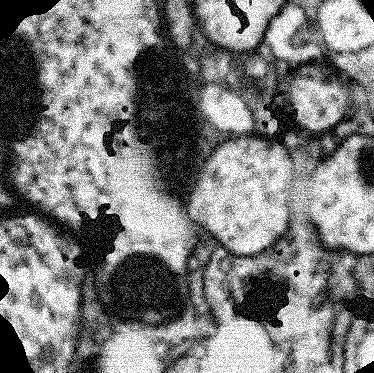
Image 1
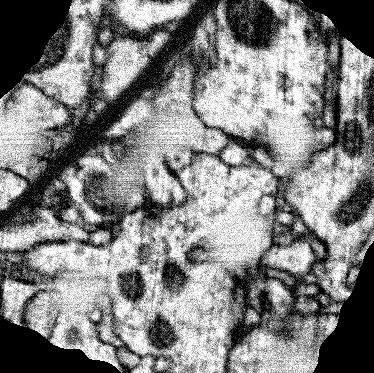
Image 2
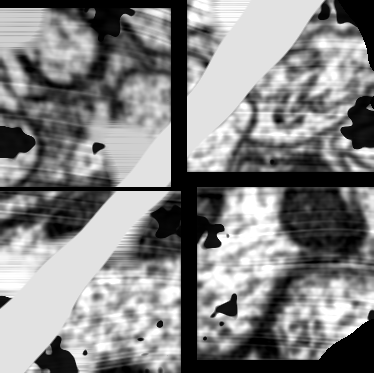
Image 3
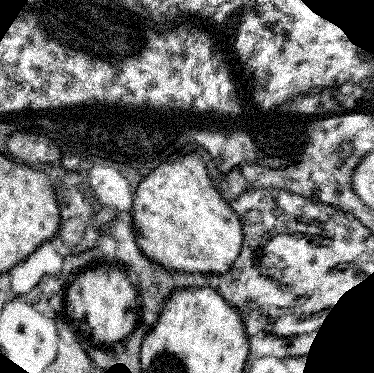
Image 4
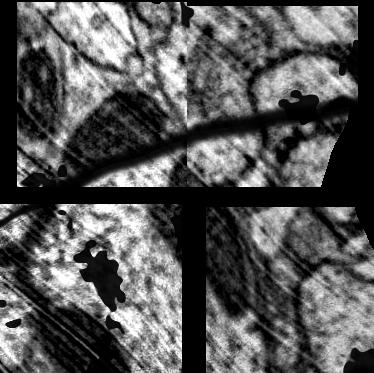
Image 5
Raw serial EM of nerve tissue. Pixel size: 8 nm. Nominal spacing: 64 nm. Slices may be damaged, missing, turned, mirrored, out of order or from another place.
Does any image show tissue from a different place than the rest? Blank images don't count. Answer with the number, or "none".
2

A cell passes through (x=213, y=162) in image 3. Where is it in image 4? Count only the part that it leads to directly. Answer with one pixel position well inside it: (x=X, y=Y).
(x=177, y=213)

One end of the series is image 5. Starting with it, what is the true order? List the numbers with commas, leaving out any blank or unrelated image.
5, 3, 1, 4

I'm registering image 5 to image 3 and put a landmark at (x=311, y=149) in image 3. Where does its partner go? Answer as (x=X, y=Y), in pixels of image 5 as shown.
(x=152, y=100)

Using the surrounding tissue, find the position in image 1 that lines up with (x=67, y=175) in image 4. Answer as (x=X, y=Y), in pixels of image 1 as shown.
(x=203, y=59)

